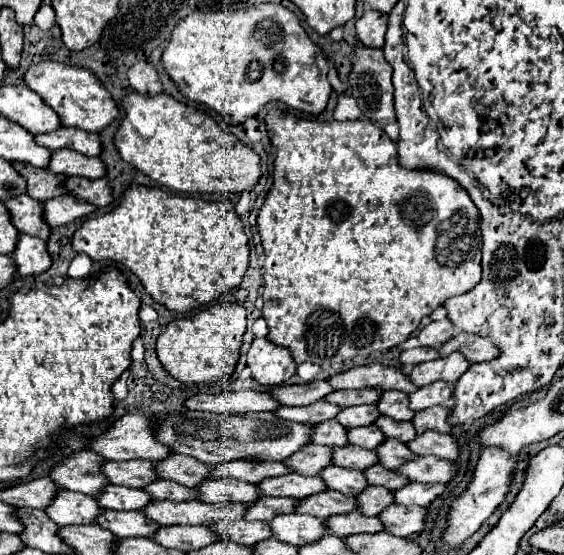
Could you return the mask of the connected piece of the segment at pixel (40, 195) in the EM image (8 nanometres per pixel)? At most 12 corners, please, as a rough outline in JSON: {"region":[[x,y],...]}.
{"region":[[27,164],[27,196],[39,202],[67,192],[65,176]]}

